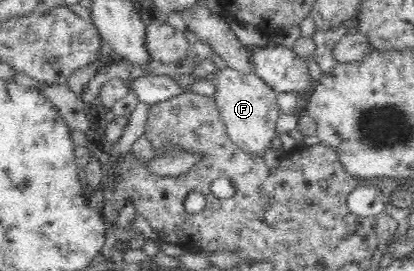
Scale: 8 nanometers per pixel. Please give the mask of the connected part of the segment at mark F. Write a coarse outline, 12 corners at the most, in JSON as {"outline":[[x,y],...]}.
{"outline":[[253,73],[214,74],[229,138],[264,157],[276,137],[278,93]]}

